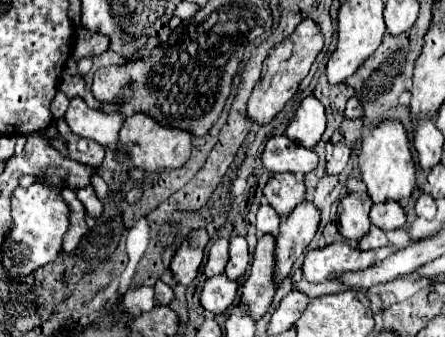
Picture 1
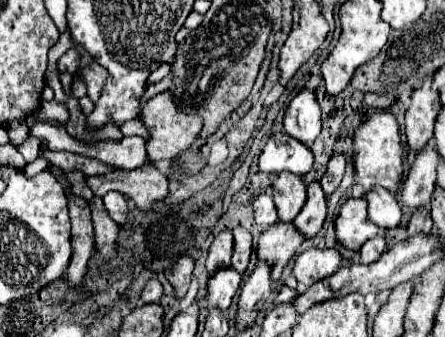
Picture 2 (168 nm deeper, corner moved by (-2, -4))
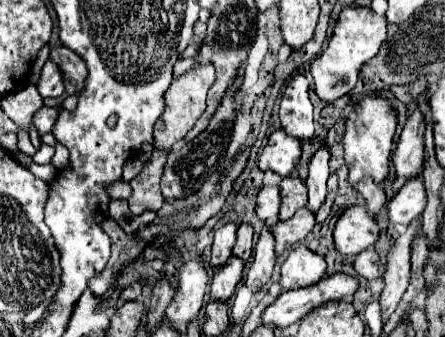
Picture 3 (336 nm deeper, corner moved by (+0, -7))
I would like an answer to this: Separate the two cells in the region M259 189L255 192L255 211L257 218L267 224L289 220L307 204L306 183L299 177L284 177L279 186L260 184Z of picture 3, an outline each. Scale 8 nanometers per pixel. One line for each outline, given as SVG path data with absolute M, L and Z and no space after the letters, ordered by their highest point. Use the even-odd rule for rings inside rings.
M287 176L279 183L281 194L281 206L279 209L279 221L292 218L299 208L306 206L308 192L305 181L301 178Z
M278 185L259 186L260 192L256 190L255 211L257 218L267 224L273 224L279 219L281 206L281 194Z

